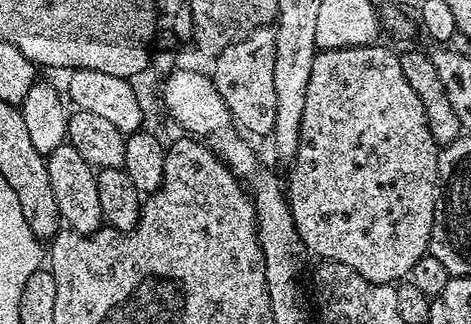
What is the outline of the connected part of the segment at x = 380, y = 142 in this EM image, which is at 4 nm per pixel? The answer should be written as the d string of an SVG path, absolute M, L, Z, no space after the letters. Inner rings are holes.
M371 45L369 47L345 47L331 51L319 50L312 61L312 77L308 77L308 93L304 97L304 117L300 121L300 141L298 152L294 154L290 171L290 187L288 183L288 202L292 221L302 239L302 246L307 252L319 255L319 260L328 263L348 265L348 269L356 269L360 277L373 283L397 284L409 276L416 261L423 259L430 249L430 234L434 224L434 213L438 210L440 194L440 172L438 169L439 143L432 137L432 129L428 129L428 117L424 117L424 105L420 105L420 97L416 97L416 89L408 85L404 78L404 69L400 69L400 61L395 52L386 47Z

